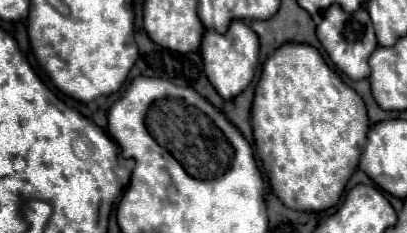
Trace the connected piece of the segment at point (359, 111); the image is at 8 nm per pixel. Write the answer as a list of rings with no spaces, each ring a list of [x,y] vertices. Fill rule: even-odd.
[[[284,43],[276,49],[262,67],[262,77],[256,85],[252,105],[252,129],[256,151],[268,171],[272,189],[278,189],[278,199],[296,211],[324,211],[340,201],[346,181],[358,165],[364,149],[370,122],[366,105],[322,59],[322,55],[300,43]]]

